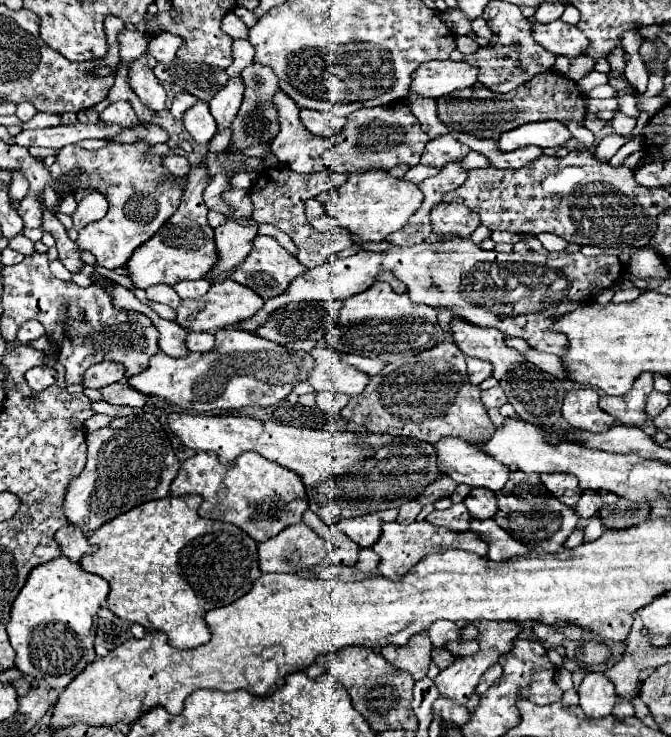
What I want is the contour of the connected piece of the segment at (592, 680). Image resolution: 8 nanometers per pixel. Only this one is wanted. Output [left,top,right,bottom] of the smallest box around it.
[578,673,616,717]

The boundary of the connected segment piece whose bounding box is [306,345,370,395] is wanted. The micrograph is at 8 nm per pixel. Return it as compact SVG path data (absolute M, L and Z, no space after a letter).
M316 345L310 355L314 357L314 369L308 375L308 383L314 391L336 391L344 395L358 395L364 391L370 379L360 375L358 369L352 369L346 363L340 363L340 355L330 347Z

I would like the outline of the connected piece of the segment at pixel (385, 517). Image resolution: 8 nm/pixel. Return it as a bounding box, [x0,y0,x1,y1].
[336,509,398,547]

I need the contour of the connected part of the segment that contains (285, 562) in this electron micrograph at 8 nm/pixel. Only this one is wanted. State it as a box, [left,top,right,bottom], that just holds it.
[258,523,328,573]

